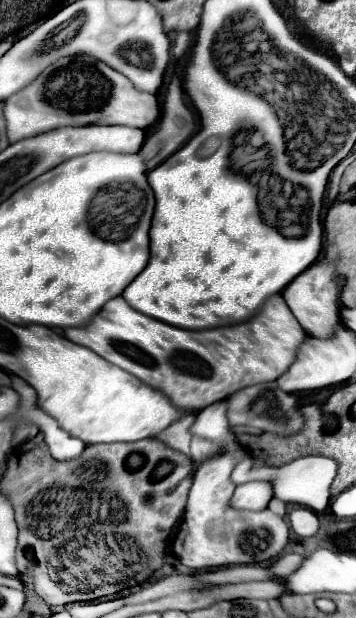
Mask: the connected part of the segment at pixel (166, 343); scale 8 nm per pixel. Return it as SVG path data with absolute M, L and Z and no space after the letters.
M282 294L270 296L262 310L248 322L200 332L182 330L140 314L122 296L116 296L106 302L90 324L66 328L64 336L134 374L150 388L162 390L176 408L198 412L248 384L272 382L282 376L296 360L296 350L306 332L286 308Z

